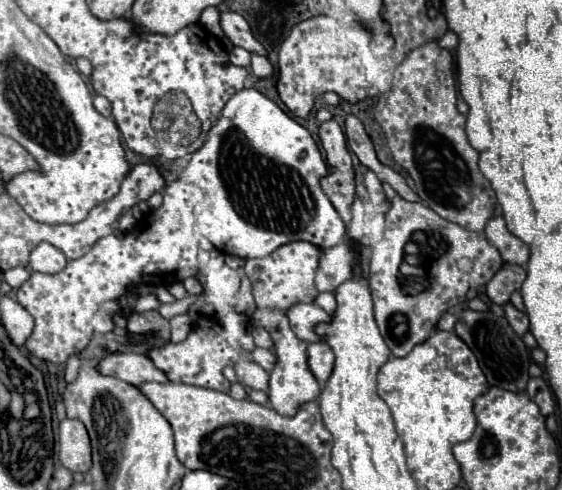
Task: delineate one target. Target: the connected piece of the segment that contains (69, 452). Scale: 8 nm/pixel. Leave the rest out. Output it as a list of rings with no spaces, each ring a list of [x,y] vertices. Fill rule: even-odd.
[[[64,419],[60,423],[60,463],[70,471],[86,473],[92,467],[90,437],[82,421]]]

